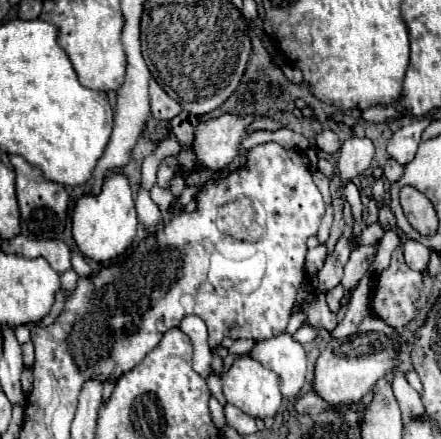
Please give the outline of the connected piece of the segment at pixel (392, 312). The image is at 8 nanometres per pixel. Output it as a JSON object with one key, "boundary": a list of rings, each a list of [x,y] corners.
{"boundary":[[[397,247],[393,251],[391,263],[385,271],[381,271],[377,285],[373,287],[371,295],[371,313],[377,315],[379,319],[391,323],[395,329],[403,329],[411,319],[419,315],[419,309],[415,307],[415,301],[419,299],[419,293],[423,289],[423,273],[417,273],[405,265],[403,259],[403,249]]]}

